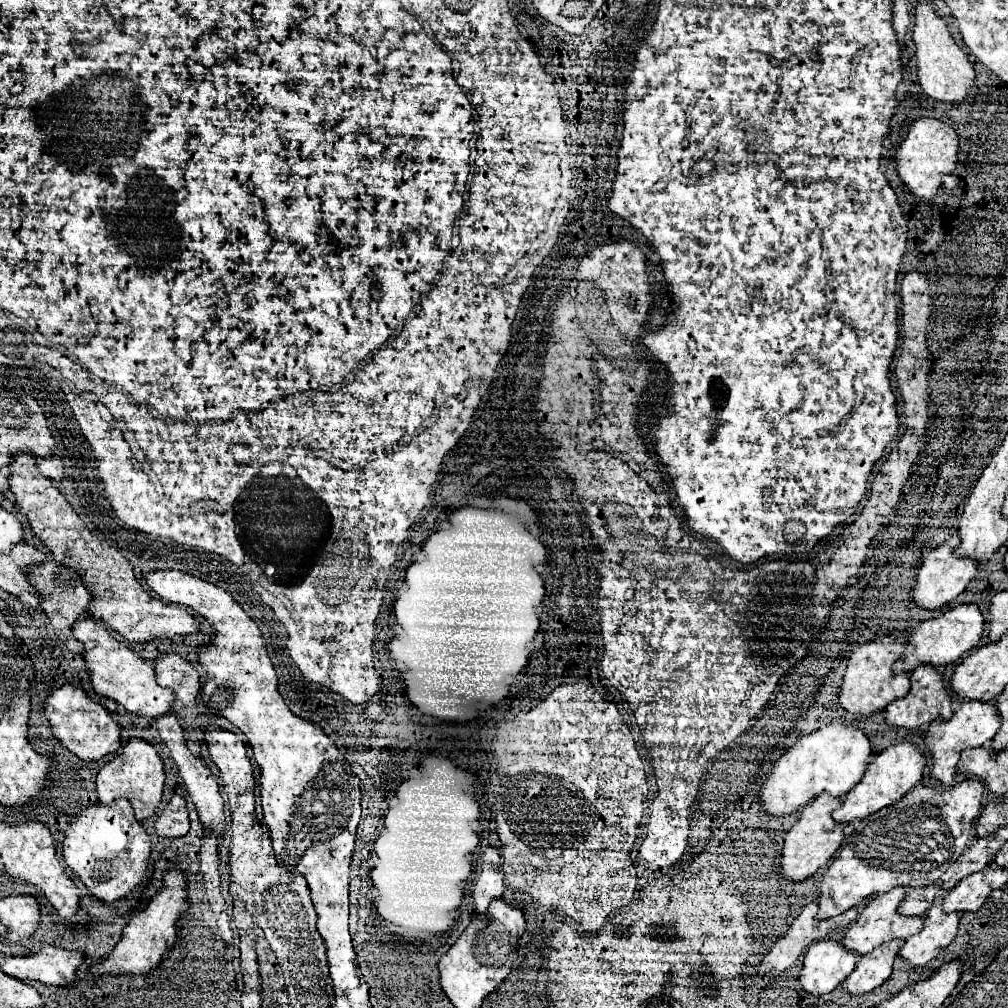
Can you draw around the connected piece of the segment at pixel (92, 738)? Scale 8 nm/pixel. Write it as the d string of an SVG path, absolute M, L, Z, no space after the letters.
M63 686L53 690L45 700L45 716L51 724L53 736L79 758L101 760L121 748L121 726L113 720L109 710L103 704L93 702L81 686Z

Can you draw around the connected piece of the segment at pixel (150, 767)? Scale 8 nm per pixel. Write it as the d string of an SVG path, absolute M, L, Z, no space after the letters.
M131 738L121 748L121 752L97 774L97 798L101 804L111 804L115 798L127 798L135 810L135 818L141 822L159 806L159 800L163 796L163 782L163 762L155 748L141 738Z

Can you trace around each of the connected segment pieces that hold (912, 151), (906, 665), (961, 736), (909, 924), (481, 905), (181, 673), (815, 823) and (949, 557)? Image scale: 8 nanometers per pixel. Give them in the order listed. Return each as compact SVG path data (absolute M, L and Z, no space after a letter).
M917 118L915 122L911 122L909 132L897 150L897 158L895 158L897 172L903 184L913 194L933 196L941 186L941 174L949 174L955 170L957 152L959 152L959 140L957 134L951 130L951 126L945 126L945 122L935 118Z
M959 604L951 610L945 610L941 616L925 620L919 624L915 634L909 638L903 656L893 664L893 672L911 672L921 664L947 666L961 658L965 652L977 648L985 628L985 618L977 604Z
M965 700L961 704L959 710L955 710L955 714L949 720L933 720L927 728L927 748L931 750L931 760L933 760L933 768L931 768L931 776L935 776L937 780L941 780L945 786L953 784L955 772L957 772L957 762L959 756L965 748L977 748L987 744L995 734L997 728L1001 726L1001 716L997 716L997 706L995 702L975 702L975 700Z
M897 886L885 894L871 898L867 902L867 906L863 908L863 914L859 914L859 918L849 926L845 938L841 940L845 944L845 948L859 952L859 954L867 954L881 942L889 942L895 938L909 938L911 934L917 934L925 924L925 916L901 916L897 908L903 902L903 896L905 896L905 888Z
M491 846L483 854L481 874L479 874L479 880L477 880L475 890L473 890L477 912L485 914L489 902L493 898L503 896L503 890L505 890L503 880L505 878L503 878L503 872L501 872L501 854L499 854L499 850L495 846Z
M163 654L155 660L155 672L157 682L174 691L177 706L196 703L195 696L198 697L201 692L201 676L185 658L177 654Z
M821 792L821 796L817 796L817 800L805 804L805 808L791 814L789 824L785 824L787 834L783 838L783 852L781 852L781 874L787 880L801 882L801 880L813 876L841 848L841 842L845 836L843 834L845 824L837 824L831 816L831 812L835 808L839 808L841 802L843 802L841 798L833 798L827 792Z
M953 534L949 540L945 540L939 548L935 548L923 562L923 566L919 568L917 574L917 584L913 588L913 600L917 606L921 608L941 608L947 606L951 600L955 600L967 586L969 582L975 578L977 570L979 570L979 562L971 560L971 558L957 558L955 556L955 548L959 546L961 538L959 534Z

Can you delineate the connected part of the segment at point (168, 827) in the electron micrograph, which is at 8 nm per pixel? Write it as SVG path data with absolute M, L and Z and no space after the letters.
M173 796L169 800L161 816L155 820L155 830L165 838L179 838L189 832L189 814L181 796Z

